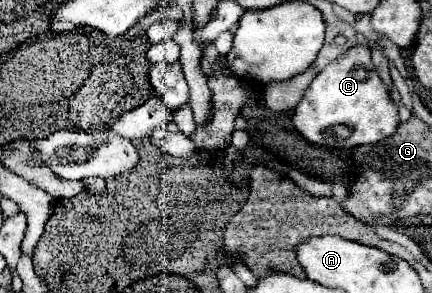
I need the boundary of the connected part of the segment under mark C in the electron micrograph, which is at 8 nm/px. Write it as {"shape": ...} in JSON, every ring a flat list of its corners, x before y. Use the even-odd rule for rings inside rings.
{"shape":[[352,46,330,62,306,88,292,114,294,128,312,144,356,148,388,138,398,126,398,110,370,60,370,46]]}

